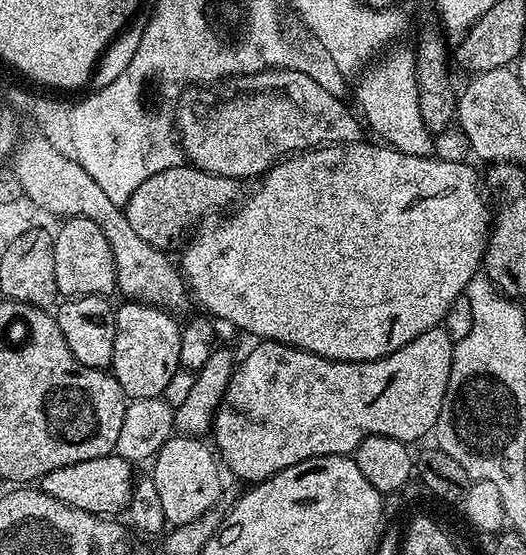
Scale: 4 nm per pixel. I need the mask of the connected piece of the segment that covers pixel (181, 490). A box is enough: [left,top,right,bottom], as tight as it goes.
[151,436,223,527]

